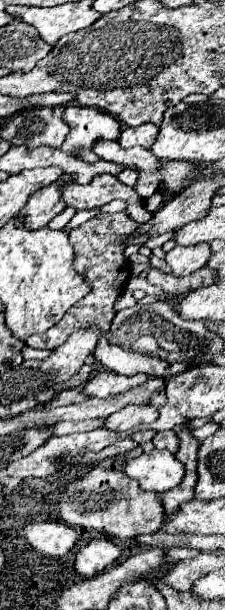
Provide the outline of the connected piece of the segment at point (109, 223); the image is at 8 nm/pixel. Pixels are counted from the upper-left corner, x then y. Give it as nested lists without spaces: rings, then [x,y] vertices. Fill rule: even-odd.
[[[126,211],[122,213],[98,213],[96,217],[92,217],[90,221],[86,221],[84,225],[76,227],[70,231],[70,245],[74,247],[74,268],[78,273],[86,277],[92,291],[86,295],[86,299],[82,299],[80,303],[76,303],[60,323],[54,325],[54,329],[60,329],[60,345],[78,329],[98,329],[98,331],[106,331],[114,319],[114,301],[118,299],[118,295],[122,295],[128,279],[130,279],[130,265],[124,257],[124,249],[126,249],[126,239],[138,235],[138,227],[140,223],[136,223],[134,219],[128,217]]]

